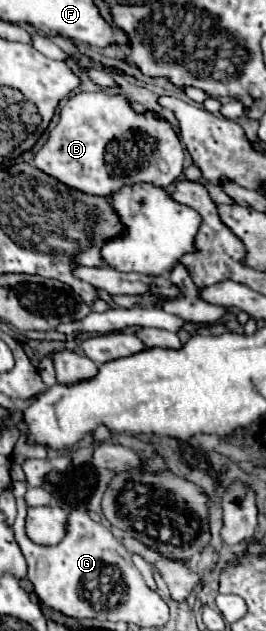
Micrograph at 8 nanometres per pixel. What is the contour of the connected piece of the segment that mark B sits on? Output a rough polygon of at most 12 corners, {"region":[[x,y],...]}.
{"region":[[81,92],[33,164],[113,196],[183,172],[173,126],[125,94]]}

